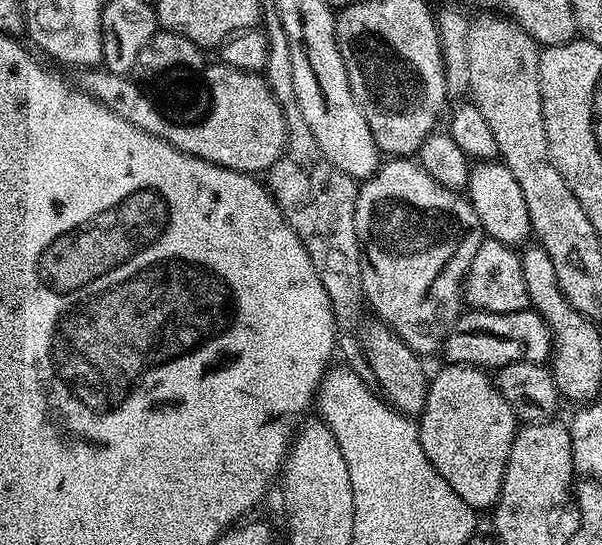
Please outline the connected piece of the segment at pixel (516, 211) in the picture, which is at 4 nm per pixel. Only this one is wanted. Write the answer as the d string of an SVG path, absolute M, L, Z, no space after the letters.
M503 161L477 162L468 172L466 198L474 213L478 213L478 221L482 221L482 229L487 238L502 241L513 249L523 248L533 238L526 197L522 197L522 189L518 181L514 181L514 173L510 173Z

